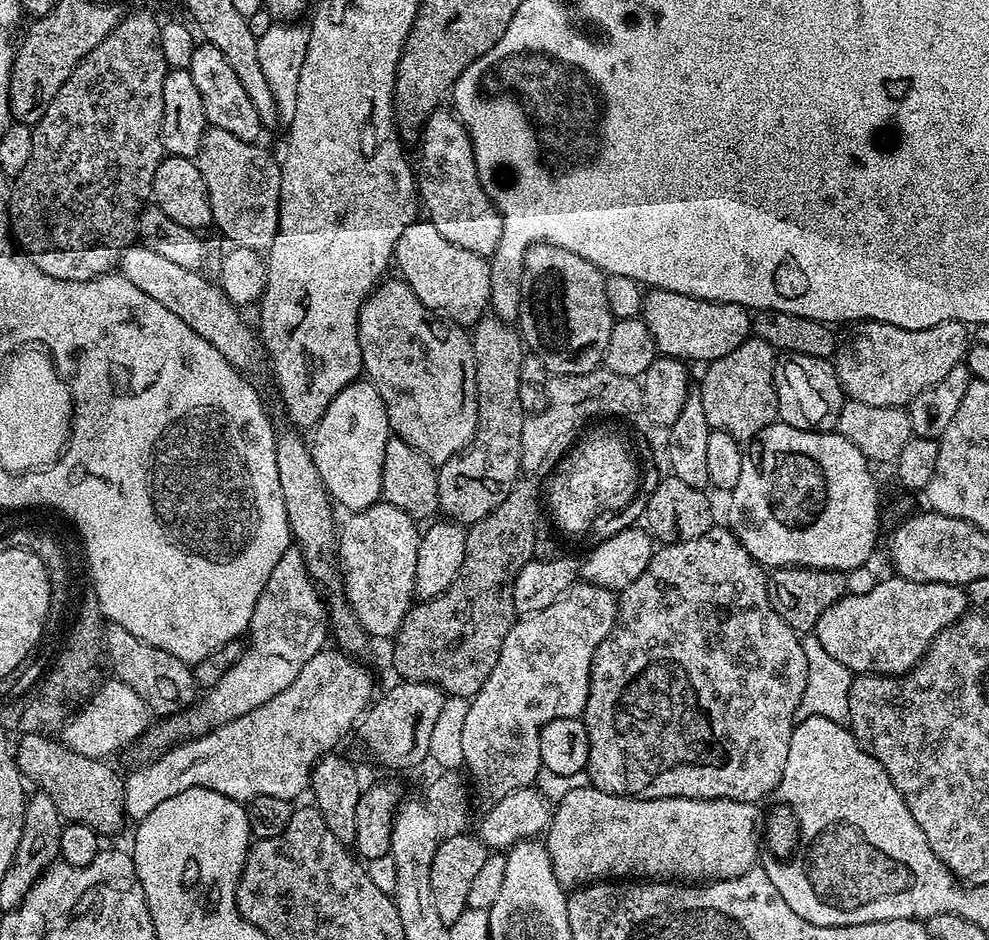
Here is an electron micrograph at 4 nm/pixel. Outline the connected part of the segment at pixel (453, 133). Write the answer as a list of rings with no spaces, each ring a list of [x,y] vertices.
[[[433,114],[422,125],[424,141],[420,144],[420,164],[424,169],[418,172],[418,196],[424,199],[427,219],[454,246],[462,246],[462,250],[470,250],[479,256],[491,257],[498,242],[502,238],[504,217],[496,209],[495,203],[486,194],[476,169],[476,155],[472,149],[472,140],[468,137],[468,129],[460,123],[455,115],[439,116]]]

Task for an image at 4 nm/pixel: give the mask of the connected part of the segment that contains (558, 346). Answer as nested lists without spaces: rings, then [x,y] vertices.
[[[531,244],[524,255],[524,278],[520,285],[522,297],[518,309],[518,331],[527,351],[540,359],[540,364],[548,372],[560,378],[581,376],[595,372],[604,364],[604,351],[610,342],[610,330],[614,317],[604,282],[606,276],[586,258],[553,244]]]

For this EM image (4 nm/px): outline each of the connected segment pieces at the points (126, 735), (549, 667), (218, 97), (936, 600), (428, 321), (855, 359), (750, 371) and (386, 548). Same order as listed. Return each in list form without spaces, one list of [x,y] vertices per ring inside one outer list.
[[[115,678],[105,679],[104,683],[92,693],[90,699],[83,706],[77,707],[70,718],[64,721],[59,729],[59,739],[74,754],[82,754],[86,758],[103,760],[105,756],[112,758],[115,752],[123,748],[131,749],[136,741],[148,731],[150,727],[150,709],[130,686]]]
[[[580,582],[575,586],[569,587],[561,599],[555,600],[550,606],[546,606],[546,610],[538,610],[529,616],[520,616],[516,623],[512,625],[512,629],[506,634],[506,638],[502,642],[502,650],[498,654],[498,662],[494,666],[494,670],[490,674],[490,678],[486,678],[486,682],[481,686],[479,692],[471,697],[470,703],[467,705],[464,714],[464,725],[462,726],[462,754],[464,755],[463,767],[468,768],[467,775],[476,779],[476,788],[474,786],[475,795],[481,796],[484,802],[491,802],[502,798],[506,794],[510,794],[519,788],[527,788],[537,783],[538,777],[542,772],[540,763],[540,728],[546,726],[546,722],[550,722],[554,718],[570,718],[571,716],[580,716],[584,711],[586,702],[588,701],[588,683],[590,682],[590,674],[592,673],[592,659],[598,650],[598,646],[604,641],[616,624],[616,609],[618,607],[618,596],[613,589],[603,588],[597,584]]]
[[[200,42],[192,49],[192,57],[188,63],[188,72],[194,78],[194,86],[198,86],[198,94],[202,94],[204,113],[209,125],[214,128],[228,130],[234,137],[251,142],[259,141],[262,125],[258,118],[258,110],[246,94],[245,87],[238,80],[234,66],[226,60],[226,54],[218,50],[218,46],[207,42]]]
[[[893,575],[891,579],[881,579],[874,586],[874,590],[870,590],[870,594],[841,596],[817,620],[814,635],[818,638],[818,642],[822,642],[822,650],[826,650],[826,654],[830,654],[830,658],[838,658],[838,662],[842,662],[842,666],[846,666],[848,671],[853,674],[879,674],[885,678],[895,678],[904,675],[906,672],[911,672],[912,667],[924,656],[924,651],[928,649],[932,639],[969,611],[968,593],[959,584],[943,584],[942,582],[926,582],[925,580],[905,580],[903,576],[897,575]]]
[[[385,279],[383,282],[377,283],[376,287],[368,293],[368,299],[365,300],[360,311],[360,349],[364,359],[362,372],[367,379],[372,381],[373,386],[376,387],[378,394],[382,398],[382,402],[388,408],[389,429],[399,439],[406,441],[410,446],[414,446],[414,450],[421,452],[433,466],[439,466],[460,455],[471,444],[473,438],[476,437],[478,402],[476,401],[476,359],[472,349],[472,338],[461,325],[454,324],[452,321],[444,319],[443,316],[437,316],[436,313],[431,312],[426,306],[422,306],[422,302],[418,302],[414,290],[410,290],[410,286],[405,284],[403,279],[395,279]]]
[[[876,320],[856,322],[847,329],[845,336],[836,341],[834,363],[838,382],[849,400],[857,400],[866,406],[890,406],[904,408],[918,394],[922,394],[934,382],[950,374],[954,366],[967,357],[970,347],[970,332],[962,322],[947,320],[926,330],[902,330],[898,326],[880,324]]]
[[[749,338],[742,342],[730,354],[722,358],[711,361],[704,372],[704,377],[700,380],[698,391],[702,398],[702,407],[706,410],[706,422],[717,432],[730,434],[734,439],[747,442],[760,435],[766,426],[777,423],[778,413],[776,411],[776,379],[774,370],[778,353],[776,349],[766,343],[765,340]]]
[[[377,502],[371,504],[366,510],[361,512],[351,513],[347,517],[349,520],[343,521],[342,527],[338,532],[338,566],[342,571],[342,580],[344,576],[344,593],[343,597],[346,599],[346,603],[351,608],[353,614],[356,616],[356,620],[359,621],[360,627],[364,629],[365,633],[369,637],[377,636],[378,639],[384,640],[387,638],[395,637],[396,631],[402,626],[402,622],[406,618],[408,609],[413,607],[414,593],[416,591],[416,563],[418,562],[418,546],[420,545],[420,538],[422,535],[421,529],[416,529],[417,521],[413,517],[407,516],[401,508],[389,504],[387,502]]]

